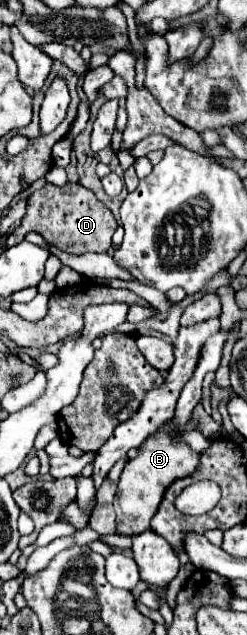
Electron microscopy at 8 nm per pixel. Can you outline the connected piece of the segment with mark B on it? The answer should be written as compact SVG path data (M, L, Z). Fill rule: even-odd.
M181 432L177 434L161 434L161 438L149 436L139 448L139 454L129 460L123 468L123 474L119 478L117 498L113 502L117 512L117 534L121 536L133 536L141 534L149 528L149 522L153 514L157 512L157 506L161 504L161 498L167 490L167 486L173 484L177 478L187 478L197 470L199 466L199 452L193 452L185 442L179 440Z

